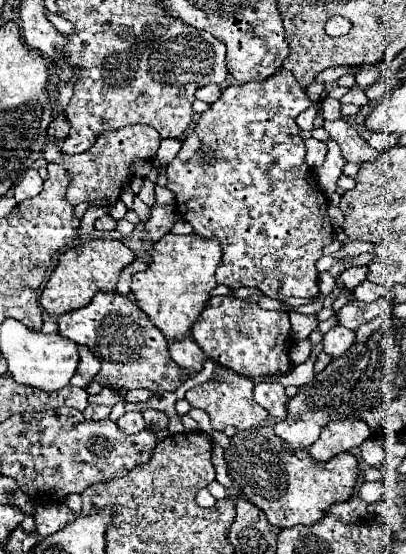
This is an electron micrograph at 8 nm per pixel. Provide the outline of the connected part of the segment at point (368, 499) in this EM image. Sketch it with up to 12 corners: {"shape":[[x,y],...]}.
{"shape":[[362,483],[358,497],[364,503],[382,499],[382,483]]}

